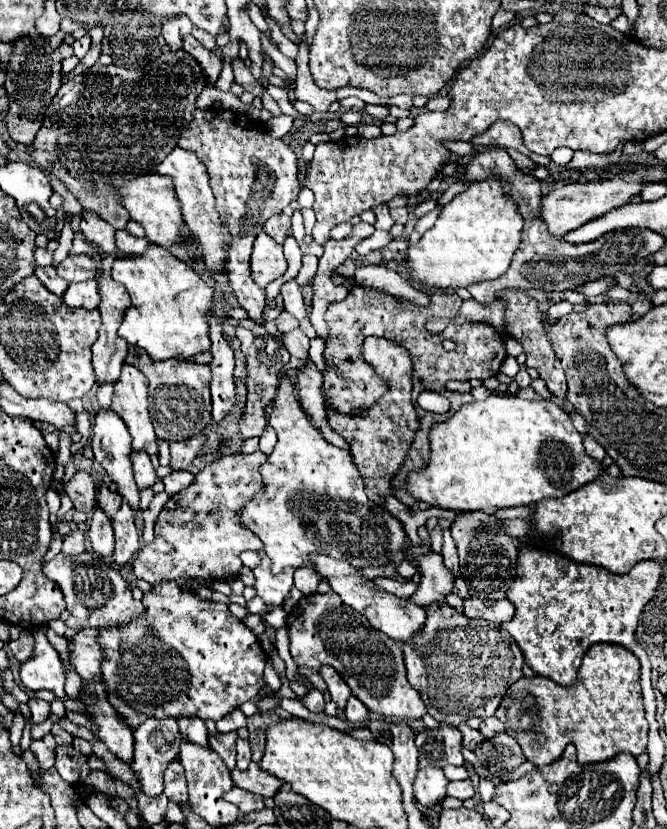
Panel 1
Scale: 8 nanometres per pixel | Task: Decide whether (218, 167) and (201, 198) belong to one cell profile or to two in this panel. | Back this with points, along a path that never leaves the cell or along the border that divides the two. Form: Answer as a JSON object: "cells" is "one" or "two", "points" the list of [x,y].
{"cells":"two","points":[[184,149],[196,153],[197,157],[207,167],[212,194],[215,196],[216,201],[216,214],[219,214],[220,226],[223,226],[226,230]]}

